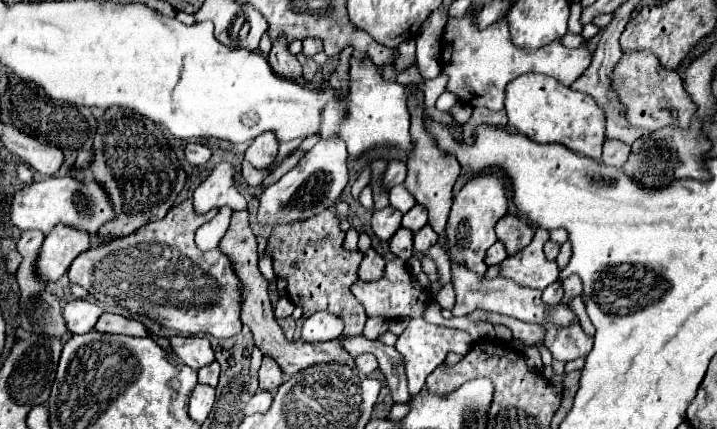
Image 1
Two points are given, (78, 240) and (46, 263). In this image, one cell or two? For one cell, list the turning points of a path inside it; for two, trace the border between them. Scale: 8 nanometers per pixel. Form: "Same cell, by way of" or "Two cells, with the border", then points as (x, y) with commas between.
Same cell, by way of (60, 249)

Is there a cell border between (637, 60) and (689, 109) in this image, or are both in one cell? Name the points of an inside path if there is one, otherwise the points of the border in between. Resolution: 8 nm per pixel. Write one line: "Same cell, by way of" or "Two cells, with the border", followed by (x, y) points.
Same cell, by way of (662, 85)

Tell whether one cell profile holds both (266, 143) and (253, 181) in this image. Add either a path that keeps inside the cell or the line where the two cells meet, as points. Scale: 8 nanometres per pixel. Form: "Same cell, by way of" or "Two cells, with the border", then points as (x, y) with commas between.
Two cells, with the border (243, 159), (248, 161), (248, 163), (251, 163), (256, 169), (269, 168)

